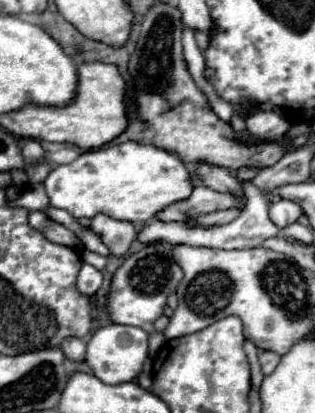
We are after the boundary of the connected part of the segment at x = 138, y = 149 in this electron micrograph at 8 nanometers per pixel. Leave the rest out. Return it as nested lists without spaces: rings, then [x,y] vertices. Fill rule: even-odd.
[[[121,143],[109,149],[95,149],[79,159],[53,167],[45,179],[45,191],[53,207],[69,211],[75,219],[99,213],[117,221],[147,223],[163,207],[187,199],[193,191],[185,163],[163,149],[139,143]]]

